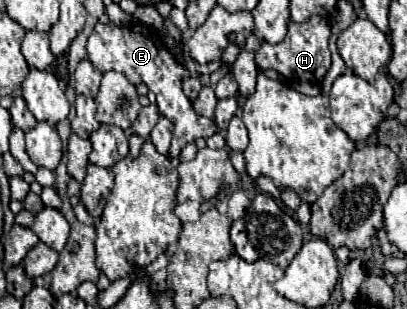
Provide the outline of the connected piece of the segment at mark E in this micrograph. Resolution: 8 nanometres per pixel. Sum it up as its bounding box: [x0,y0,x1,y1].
[88,23,218,157]

